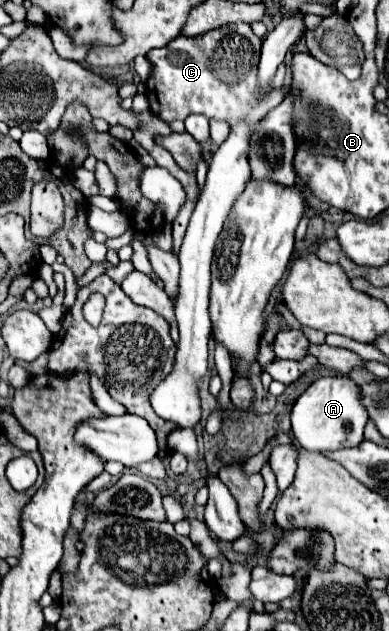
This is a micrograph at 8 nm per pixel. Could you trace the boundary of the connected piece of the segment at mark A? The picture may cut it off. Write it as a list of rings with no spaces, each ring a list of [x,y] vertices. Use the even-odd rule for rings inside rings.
[[[320,377],[316,379],[294,403],[292,413],[292,433],[294,439],[308,451],[328,453],[346,447],[356,447],[364,441],[362,431],[368,421],[366,409],[358,401],[358,385],[350,381],[350,377]]]

